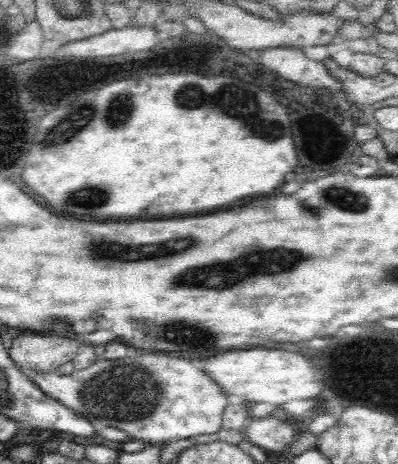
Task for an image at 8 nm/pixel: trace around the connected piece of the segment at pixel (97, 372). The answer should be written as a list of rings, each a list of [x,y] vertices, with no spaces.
[[[144,354],[112,362],[95,362],[86,370],[74,370],[68,376],[21,370],[48,397],[80,414],[96,426],[114,427],[126,433],[131,442],[166,444],[194,439],[200,434],[216,434],[227,406],[227,397],[204,374],[202,368],[174,356]]]

